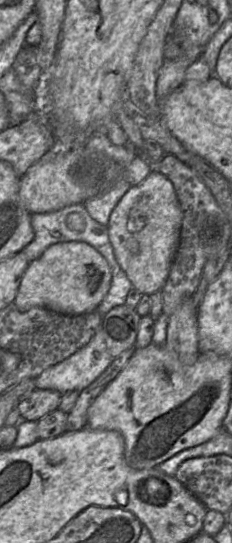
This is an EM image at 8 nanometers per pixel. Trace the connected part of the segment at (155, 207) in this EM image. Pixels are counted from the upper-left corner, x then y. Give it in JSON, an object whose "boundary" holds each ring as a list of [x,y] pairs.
{"boundary":[[[151,171],[143,182],[132,186],[113,209],[107,228],[116,261],[132,286],[143,295],[151,295],[162,290],[179,246],[182,219],[182,209],[174,186],[159,171]]]}

